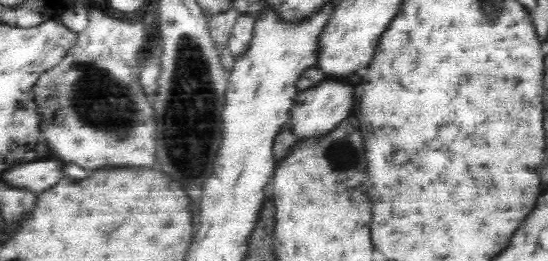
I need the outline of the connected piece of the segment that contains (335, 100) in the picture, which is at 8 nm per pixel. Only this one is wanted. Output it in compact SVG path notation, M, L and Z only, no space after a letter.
M321 82L315 88L297 93L293 108L290 110L290 132L298 143L313 140L313 138L321 138L327 136L329 132L333 132L345 118L351 116L351 112L353 112L353 90L351 90L351 86L347 86L345 82L343 84Z

